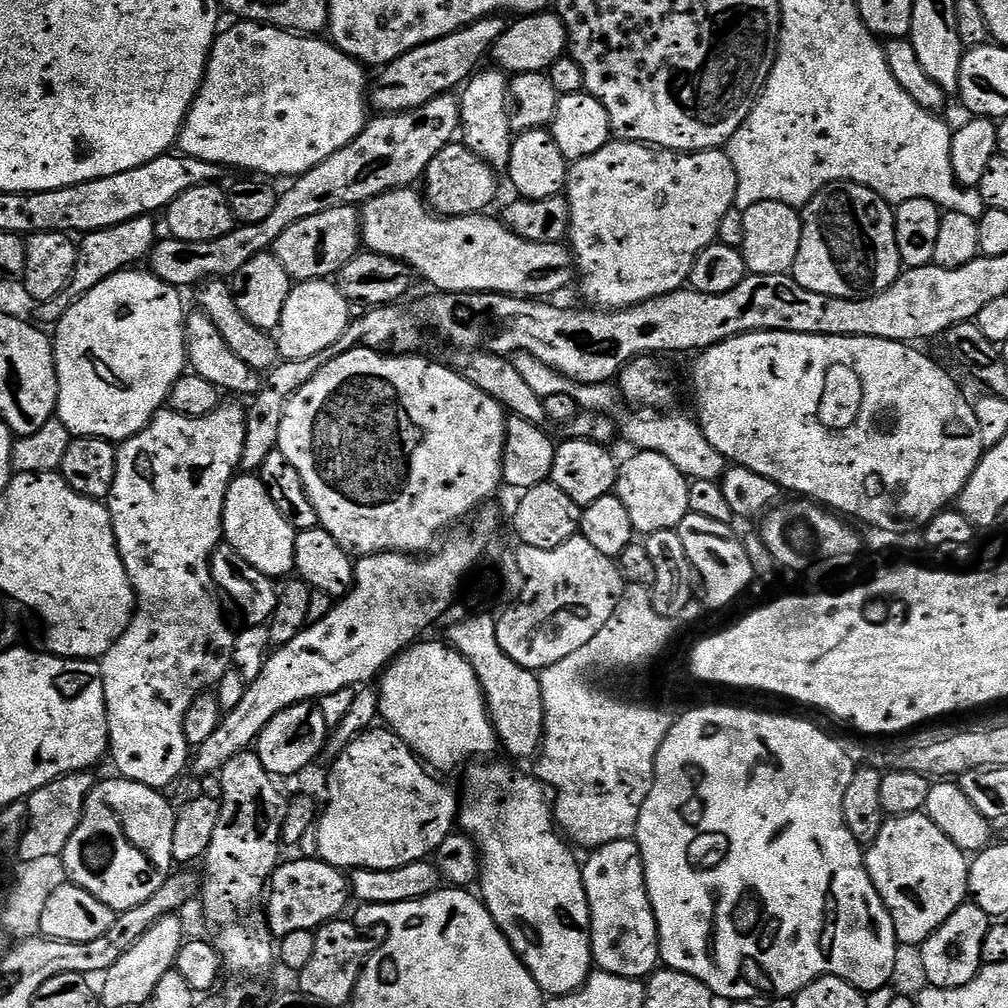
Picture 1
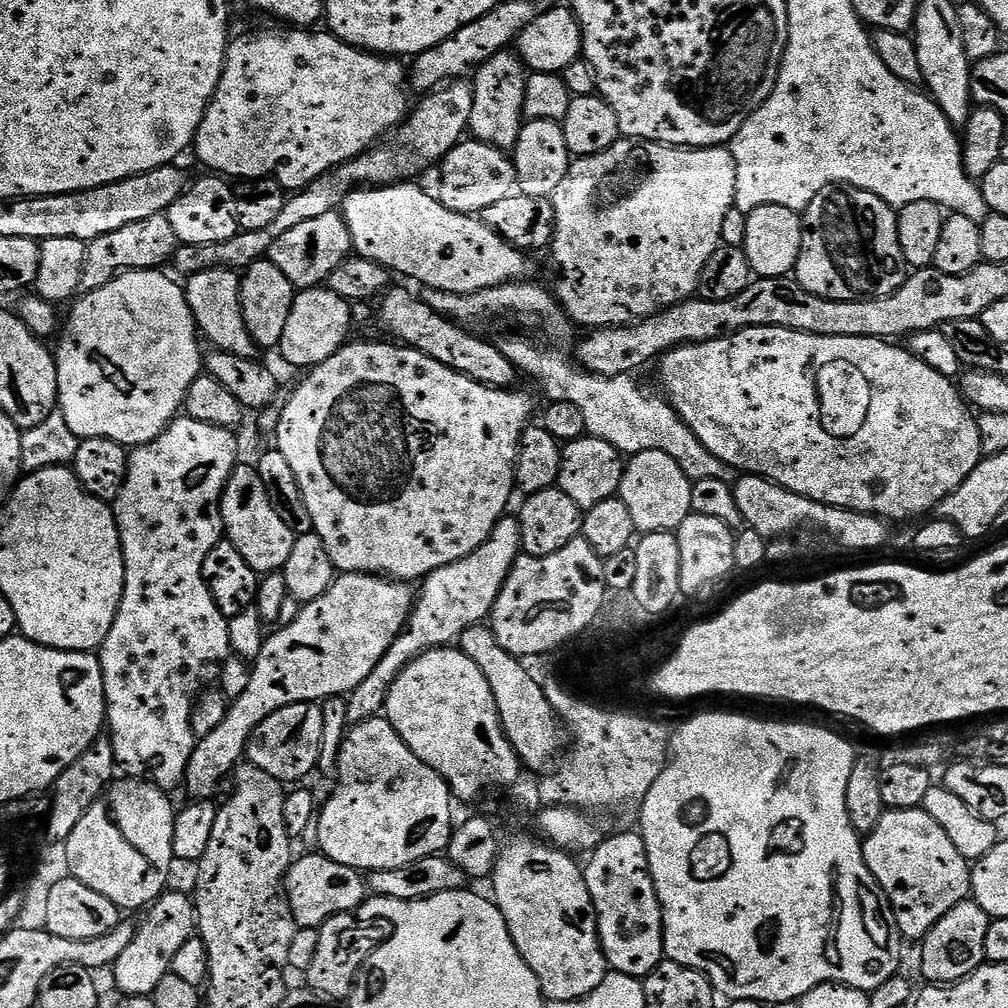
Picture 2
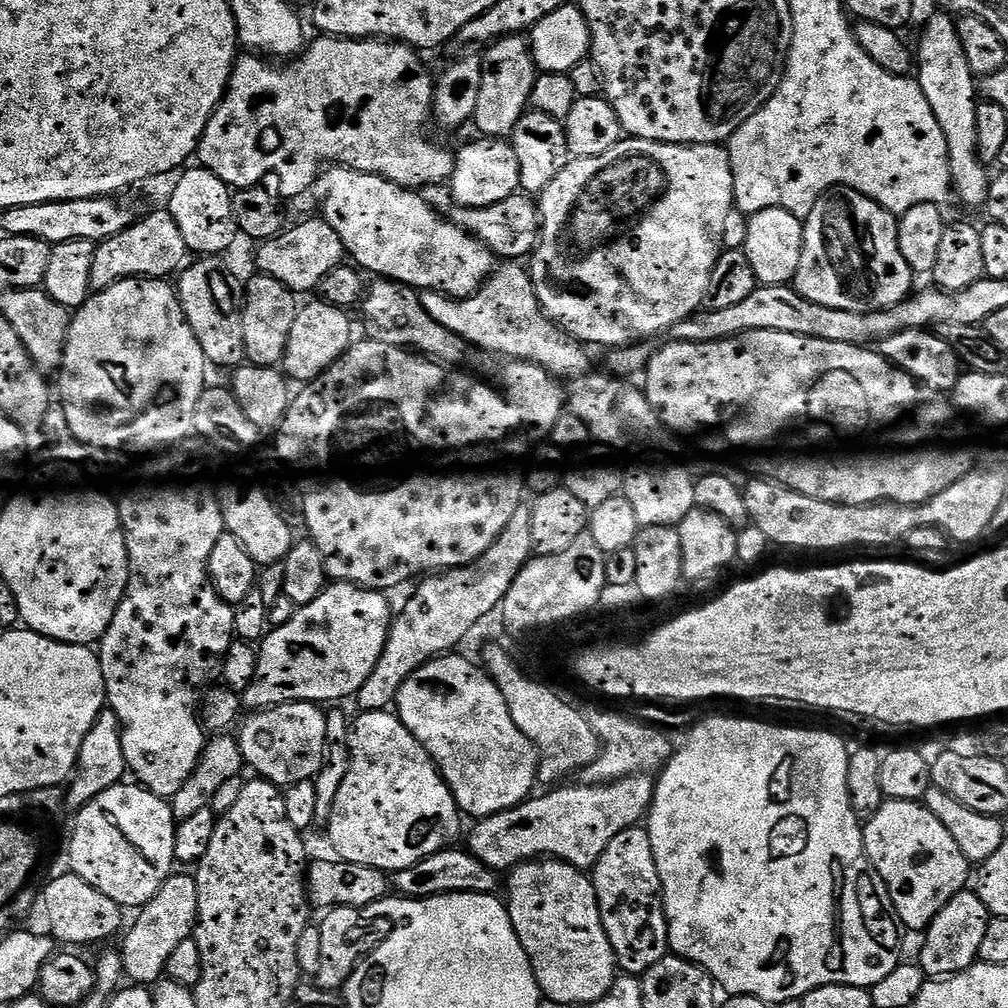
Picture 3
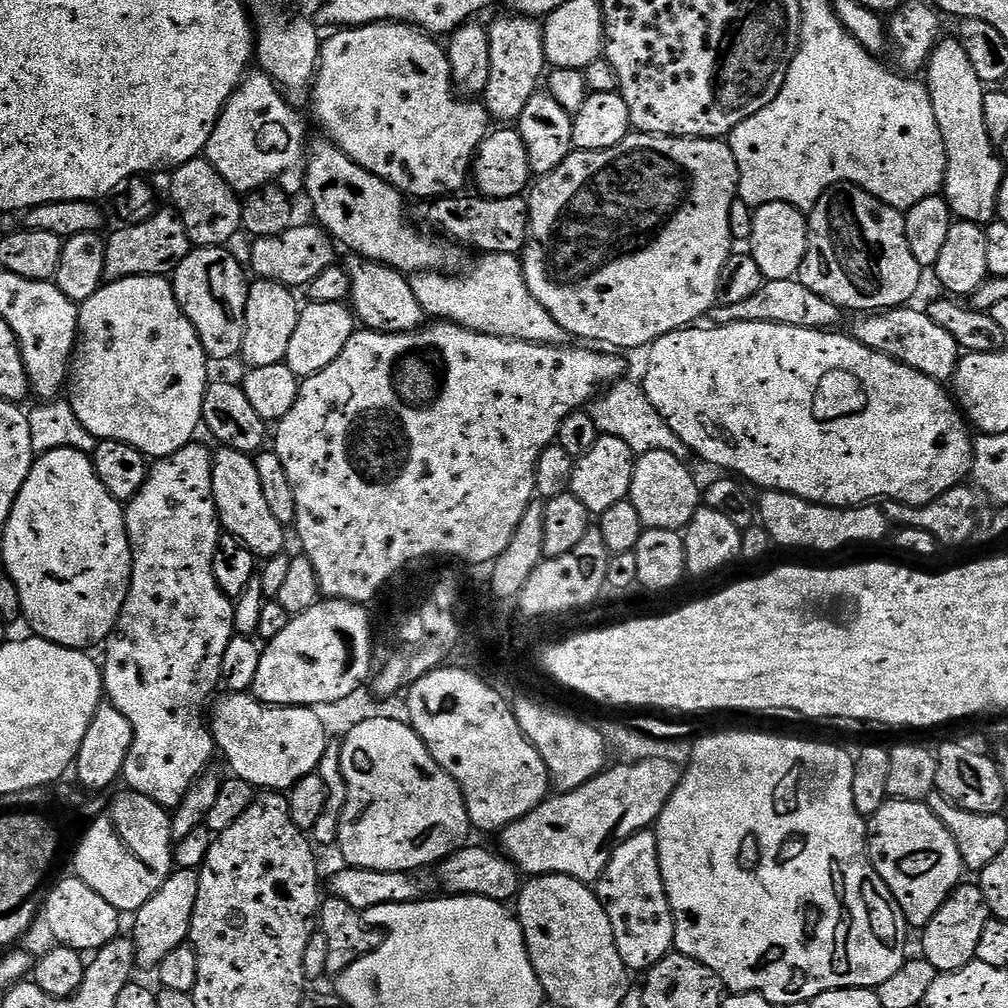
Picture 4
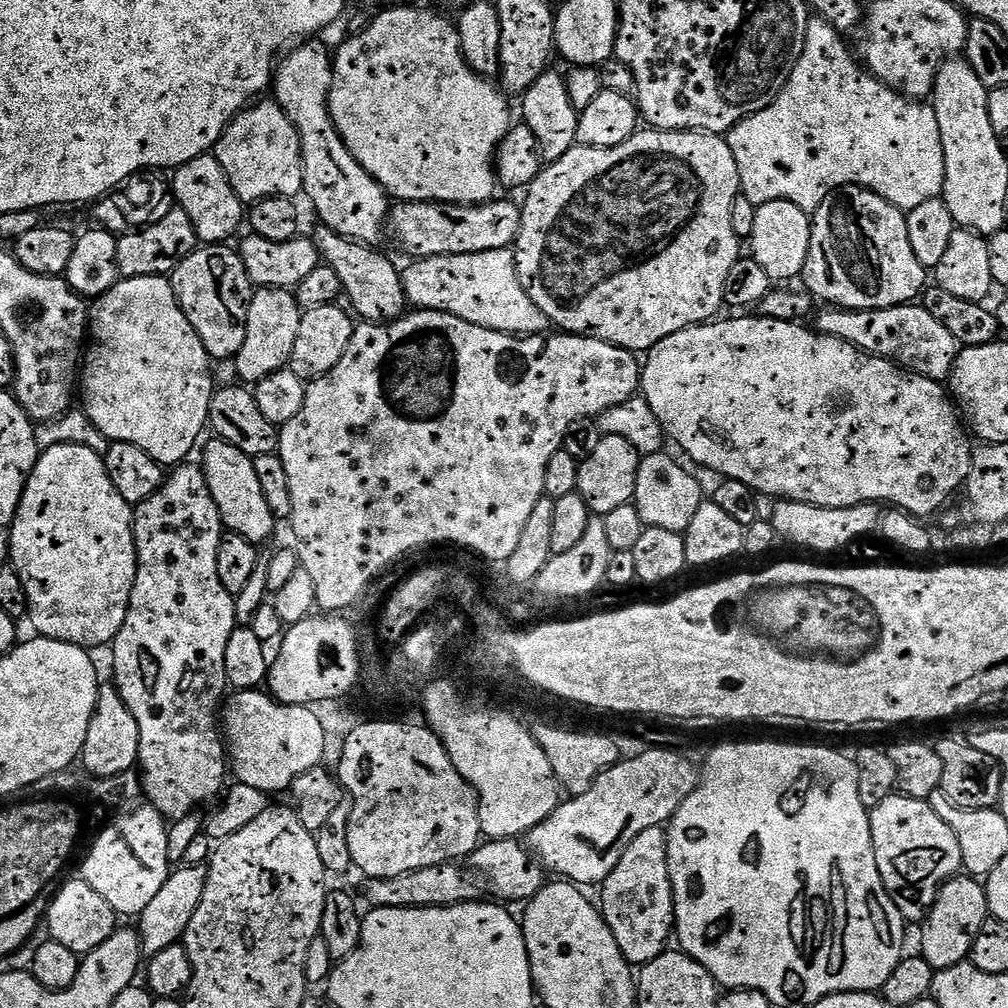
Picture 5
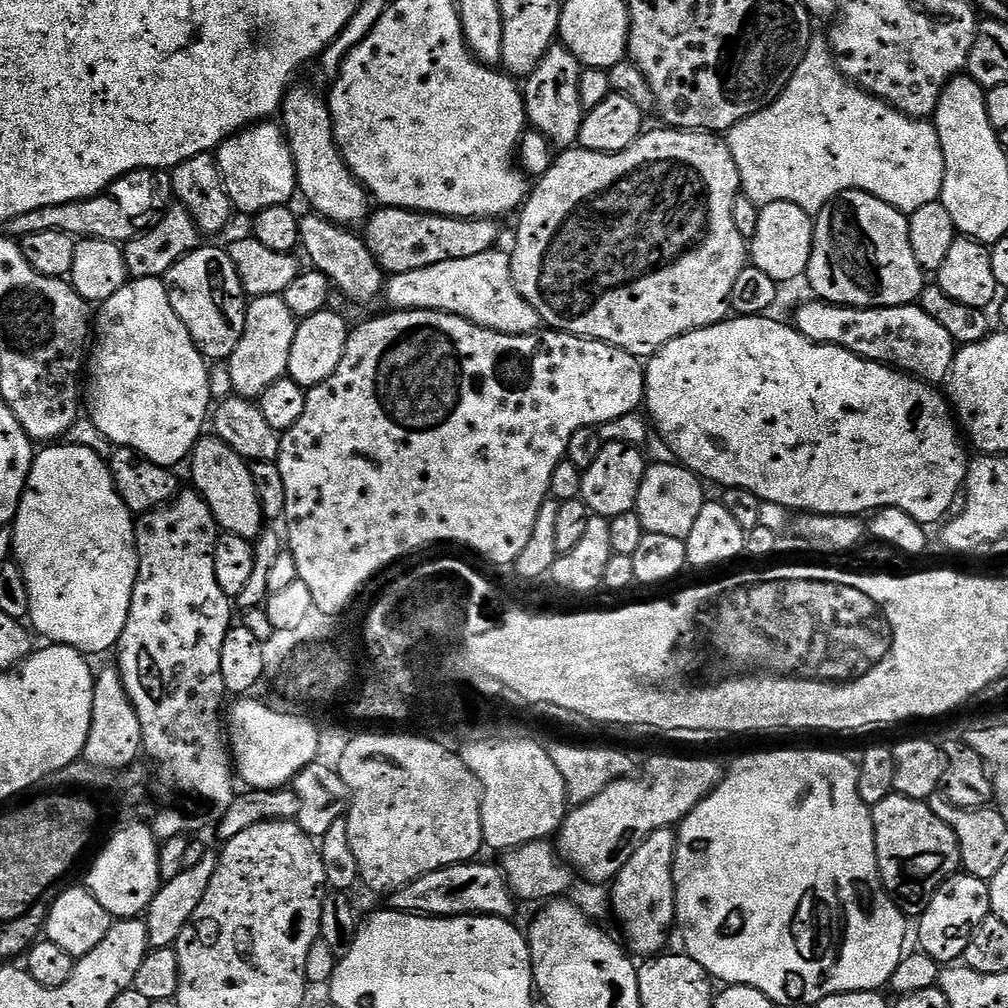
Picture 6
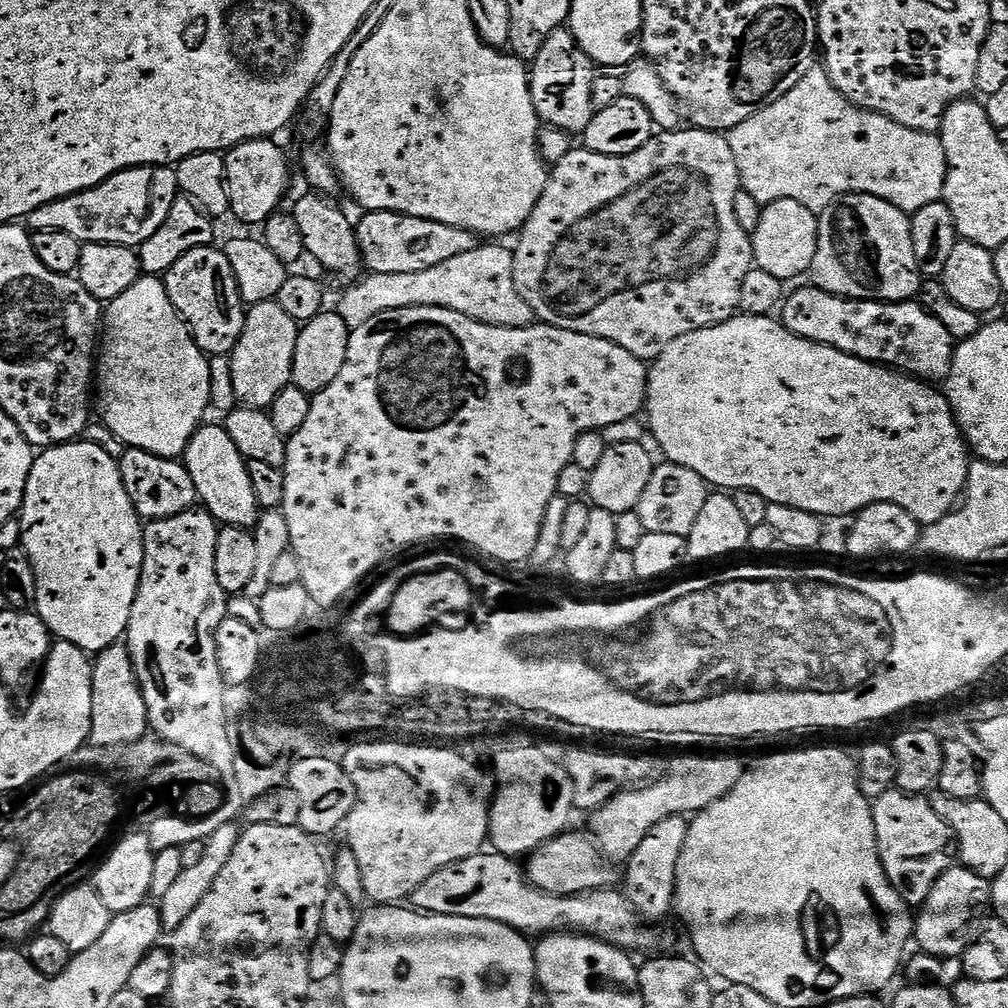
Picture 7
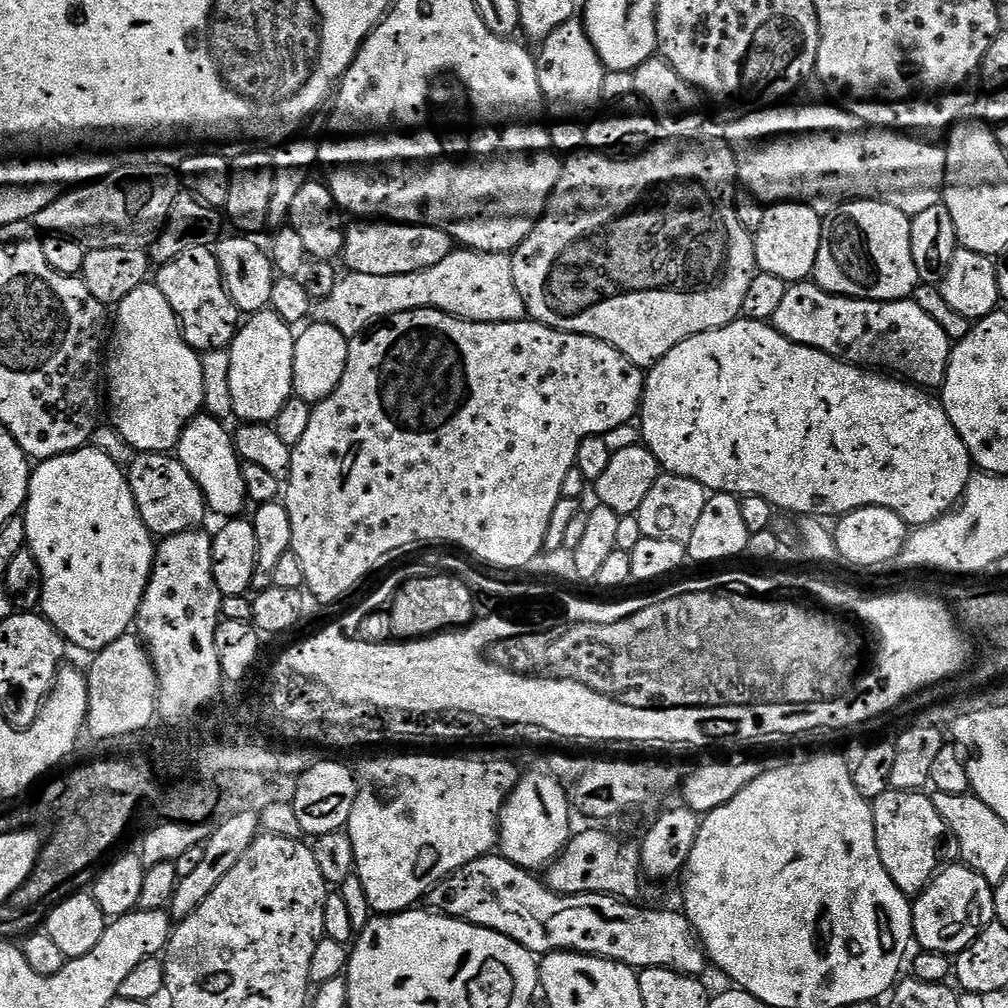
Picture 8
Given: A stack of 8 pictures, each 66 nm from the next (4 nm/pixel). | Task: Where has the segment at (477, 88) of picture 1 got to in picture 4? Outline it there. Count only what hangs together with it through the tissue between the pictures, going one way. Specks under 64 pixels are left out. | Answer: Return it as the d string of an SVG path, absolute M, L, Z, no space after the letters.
M507 14L500 16L493 24L487 25L490 38L490 82L482 103L488 109L489 117L504 126L512 126L519 121L523 112L529 111L532 95L536 87L541 87L546 76L544 59L544 29L539 19Z

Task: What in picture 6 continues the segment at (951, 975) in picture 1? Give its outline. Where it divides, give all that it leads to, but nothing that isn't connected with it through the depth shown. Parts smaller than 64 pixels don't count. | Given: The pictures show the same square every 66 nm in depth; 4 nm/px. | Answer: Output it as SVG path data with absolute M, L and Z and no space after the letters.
M953 874L936 887L926 910L918 917L920 923L919 951L934 958L941 966L951 965L963 957L974 930L992 911L988 881L977 876Z

